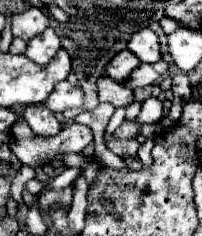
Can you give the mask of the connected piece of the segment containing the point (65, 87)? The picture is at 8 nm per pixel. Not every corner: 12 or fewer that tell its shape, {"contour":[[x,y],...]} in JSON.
{"contour":[[70,81],[58,83],[46,105],[54,113],[82,107],[82,89]]}

